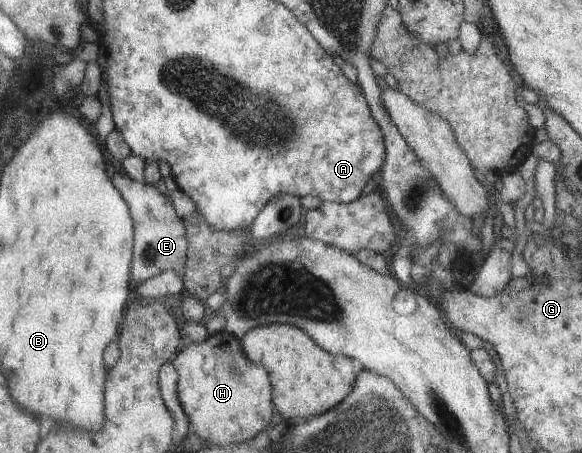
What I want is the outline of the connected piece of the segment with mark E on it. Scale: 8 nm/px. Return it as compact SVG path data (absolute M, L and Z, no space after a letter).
M114 173L110 182L127 204L133 222L133 255L130 278L136 284L143 283L166 271L174 271L180 278L185 275L185 262L189 247L186 227L176 215L169 193L161 187L136 182L128 175Z

